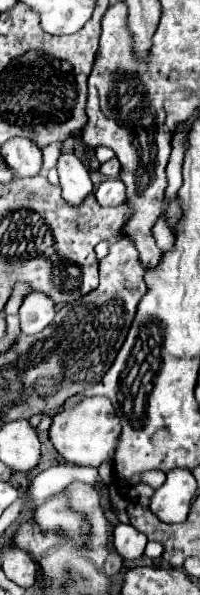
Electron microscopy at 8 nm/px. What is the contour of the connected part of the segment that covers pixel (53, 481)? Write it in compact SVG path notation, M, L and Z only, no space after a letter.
M56 464L46 468L44 472L40 472L32 484L30 484L30 498L28 502L32 506L42 504L46 498L62 492L70 482L80 480L80 482L88 482L88 484L96 484L102 482L98 470L94 468L80 468L80 466L70 466L70 464Z

